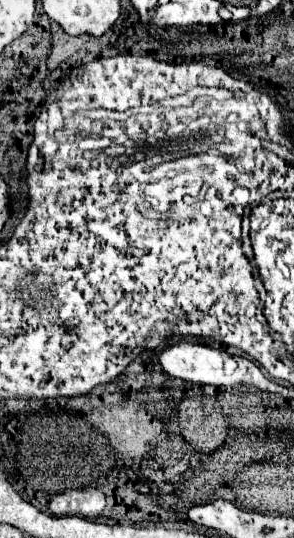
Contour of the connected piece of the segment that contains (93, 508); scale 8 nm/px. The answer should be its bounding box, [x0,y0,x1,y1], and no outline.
[49,488,105,518]

